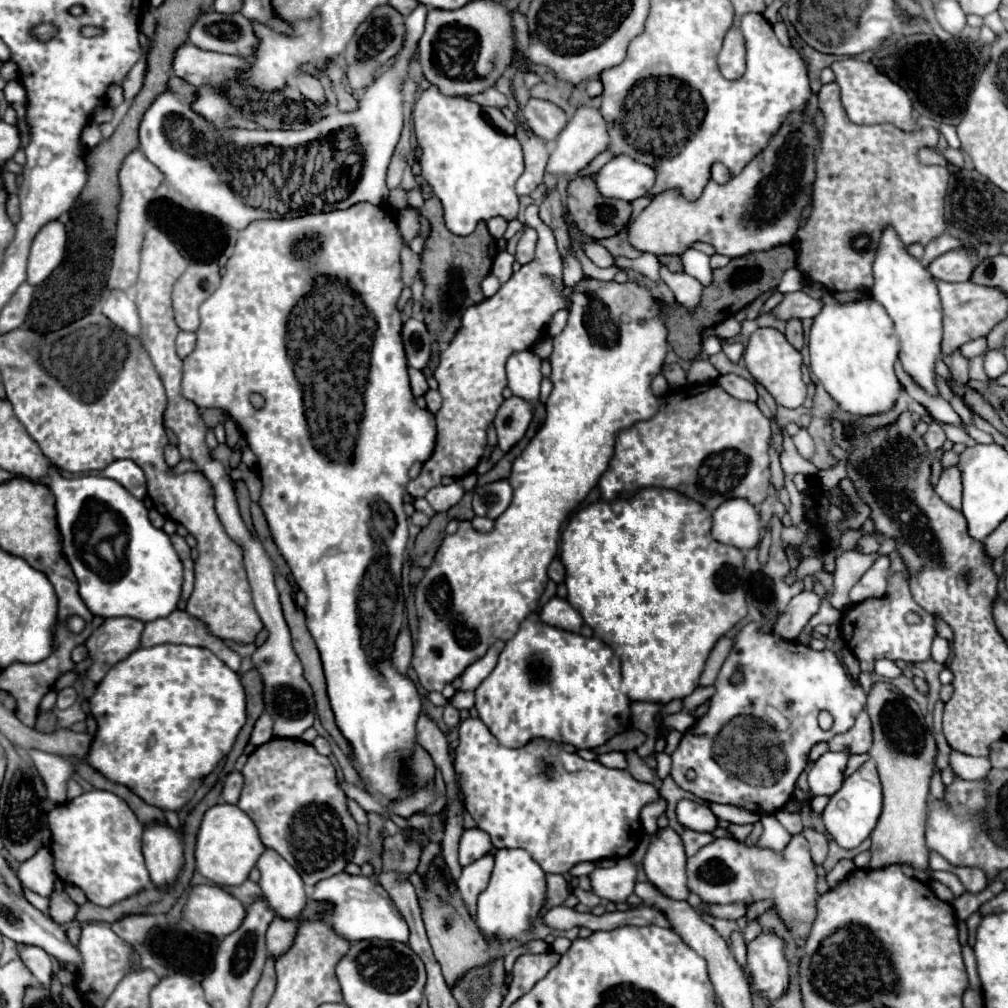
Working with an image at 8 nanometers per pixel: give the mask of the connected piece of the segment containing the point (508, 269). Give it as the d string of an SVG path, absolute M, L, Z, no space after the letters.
M506 250L500 252L494 260L494 266L492 266L492 274L500 280L500 282L506 282L510 276L512 276L512 262L514 262L514 256L508 254Z

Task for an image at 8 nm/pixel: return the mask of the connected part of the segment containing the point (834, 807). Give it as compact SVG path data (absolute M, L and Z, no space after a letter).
M868 760L854 774L850 774L844 780L842 788L830 798L828 806L822 812L822 820L824 820L828 834L842 848L856 848L870 836L870 832L874 830L874 826L878 822L880 812L882 812L882 786L878 780L874 760Z

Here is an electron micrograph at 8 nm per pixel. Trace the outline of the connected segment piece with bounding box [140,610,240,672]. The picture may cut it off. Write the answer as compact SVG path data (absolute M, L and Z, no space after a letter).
M174 610L166 618L158 618L154 622L146 622L140 646L150 648L158 644L188 644L188 646L204 646L212 650L226 666L230 666L234 672L240 668L240 656L226 648L220 638L214 638L208 628L188 616L184 610Z

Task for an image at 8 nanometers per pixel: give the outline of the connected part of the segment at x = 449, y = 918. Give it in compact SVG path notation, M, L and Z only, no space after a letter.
M438 854L432 860L426 876L412 874L410 882L416 888L418 902L422 908L422 920L426 926L426 934L428 934L430 946L434 950L434 956L442 966L442 974L446 978L448 986L452 986L458 978L462 978L466 970L492 960L490 946L488 946L486 938L482 936L482 932L478 930L472 916L468 914L468 910L466 910L466 906L464 906L464 902L462 902L462 898L460 898L460 894L452 882L450 870L448 870L442 854Z

